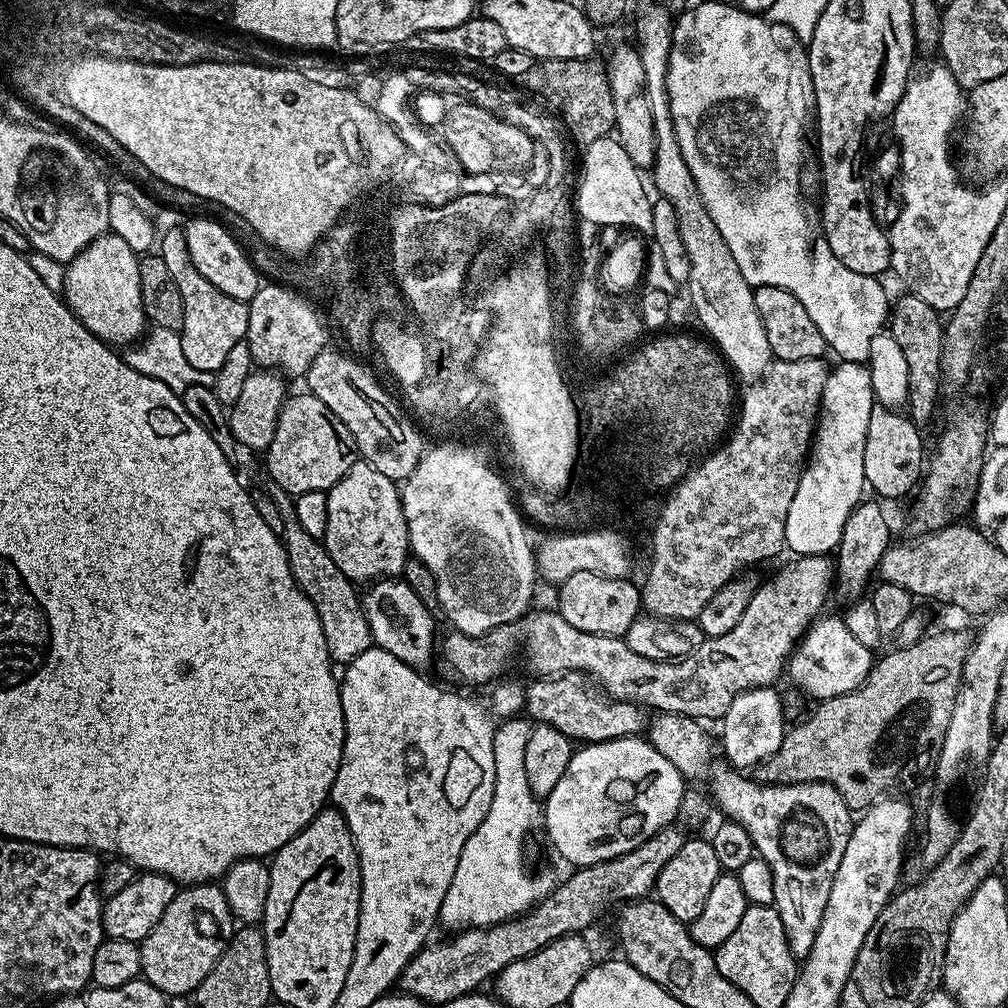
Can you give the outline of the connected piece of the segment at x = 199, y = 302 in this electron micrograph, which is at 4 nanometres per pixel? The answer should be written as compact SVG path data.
M183 227L172 228L165 236L163 233L159 237L158 254L162 258L162 262L166 262L166 267L169 268L174 283L178 286L178 294L182 294L184 321L179 333L182 350L186 353L186 362L190 362L190 366L194 366L194 370L215 374L226 362L230 350L234 350L234 346L241 344L247 337L248 305L245 301L230 298L230 294L222 294L222 290L218 290L218 286L213 286L208 279L202 278L202 274L198 274L198 266L194 266L194 262L190 262L190 250L186 248L186 234Z

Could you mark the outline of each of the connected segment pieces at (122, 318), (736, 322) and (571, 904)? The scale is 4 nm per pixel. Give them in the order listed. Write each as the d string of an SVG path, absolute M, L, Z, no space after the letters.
M100 236L68 262L62 296L82 326L109 346L132 346L145 335L140 256L120 236Z
M663 6L646 9L636 24L634 43L640 50L642 67L646 69L646 92L651 113L654 114L654 134L656 135L655 161L650 169L650 175L652 175L653 182L656 183L657 190L660 191L659 195L674 206L680 237L682 244L686 246L688 261L690 262L690 274L686 281L688 296L692 299L692 308L696 311L701 326L708 331L706 333L707 339L716 345L720 355L728 361L731 371L737 377L752 376L748 378L759 378L764 375L774 357L770 350L770 342L766 342L766 330L762 326L758 306L754 306L754 289L751 284L746 282L746 278L742 278L742 270L738 270L738 262L734 262L734 254L730 254L730 246L726 246L722 234L718 234L718 226L714 226L714 218L710 218L710 210L706 210L706 202L702 202L702 194L698 194L698 182L694 182L694 174L690 174L690 166L686 166L686 158L682 158L682 146L678 144L674 122L670 114L666 74L668 73L673 27L673 13Z
M669 826L658 830L642 846L630 850L630 854L622 854L618 858L610 858L601 864L591 864L585 868L576 868L573 876L565 884L560 884L556 889L537 903L531 912L525 912L524 915L516 917L515 920L506 920L502 924L493 924L490 928L474 928L461 931L450 944L438 944L425 946L420 949L420 953L413 958L402 972L398 981L398 988L401 993L413 996L423 1000L425 1005L443 1006L454 998L475 993L479 984L491 981L500 975L500 971L510 962L518 962L538 950L542 950L550 942L554 942L563 936L583 933L583 928L588 928L611 904L623 906L633 900L643 900L656 887L656 879L662 874L662 868L682 850L686 832L683 827Z

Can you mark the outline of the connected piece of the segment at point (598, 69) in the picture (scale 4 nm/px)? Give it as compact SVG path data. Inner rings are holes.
M595 59L586 60L545 60L544 80L556 91L560 99L560 108L564 111L564 120L568 123L568 132L586 146L590 142L598 142L609 135L616 127L614 118L614 98L610 90L608 73L603 63L595 64Z

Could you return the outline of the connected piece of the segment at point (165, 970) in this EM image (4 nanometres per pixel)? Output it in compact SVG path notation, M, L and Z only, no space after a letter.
M216 882L184 886L174 902L166 906L166 914L158 918L158 926L140 941L140 967L143 979L153 984L165 997L188 996L210 974L218 958L232 941L234 919L221 885Z

